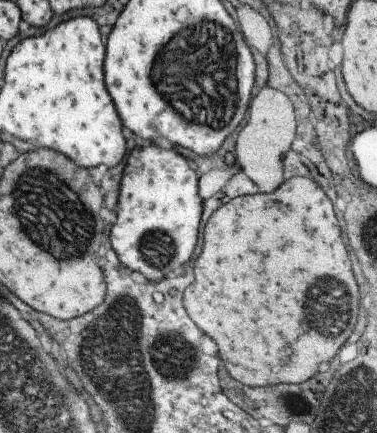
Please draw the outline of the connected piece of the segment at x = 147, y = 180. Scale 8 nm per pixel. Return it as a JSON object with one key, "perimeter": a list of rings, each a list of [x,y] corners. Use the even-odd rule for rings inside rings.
{"perimeter":[[[150,143],[146,148],[136,147],[130,152],[119,186],[117,220],[109,236],[119,261],[129,271],[138,271],[151,282],[156,282],[192,258],[198,242],[200,214],[204,210],[202,198],[198,194],[198,178],[186,158],[174,149],[168,150]]]}

